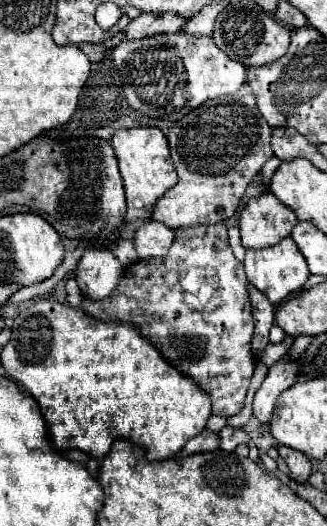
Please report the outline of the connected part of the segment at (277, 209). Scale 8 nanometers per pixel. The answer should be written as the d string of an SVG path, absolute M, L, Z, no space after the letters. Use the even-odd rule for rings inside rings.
M264 193L246 203L240 213L240 239L244 249L266 249L278 245L296 225L296 215L272 193Z

